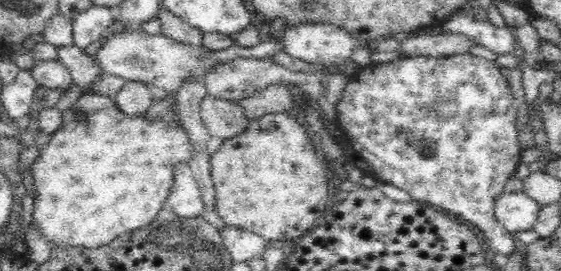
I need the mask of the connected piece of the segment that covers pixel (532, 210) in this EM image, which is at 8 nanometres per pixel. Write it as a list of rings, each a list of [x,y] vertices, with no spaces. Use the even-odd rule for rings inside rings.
[[[519,191],[516,193],[504,194],[496,202],[496,218],[504,228],[513,233],[521,230],[533,230],[538,223],[540,212],[544,206],[530,199],[526,193]]]

